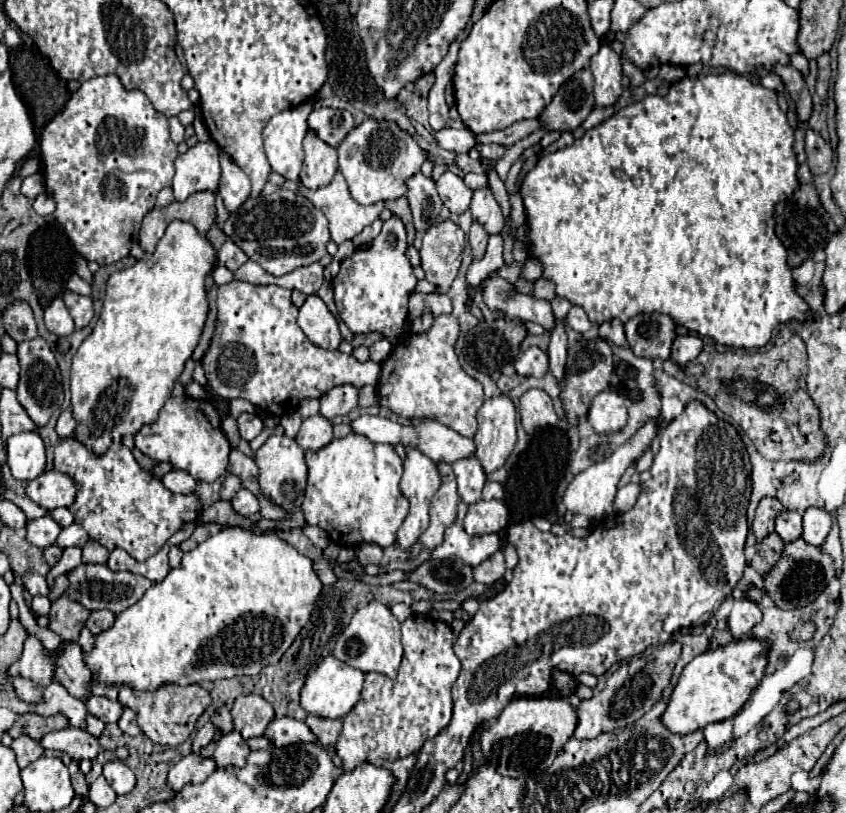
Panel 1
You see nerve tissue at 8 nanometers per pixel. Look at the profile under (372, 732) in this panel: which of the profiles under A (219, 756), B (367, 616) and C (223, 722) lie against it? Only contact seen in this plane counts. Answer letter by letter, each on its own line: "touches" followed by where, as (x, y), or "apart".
A: apart
B: touches (399, 664)
C: apart

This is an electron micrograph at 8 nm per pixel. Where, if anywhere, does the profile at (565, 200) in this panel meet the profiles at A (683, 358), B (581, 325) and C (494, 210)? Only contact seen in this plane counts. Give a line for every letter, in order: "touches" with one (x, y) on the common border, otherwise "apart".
A: touches (697, 334)
B: touches (585, 313)
C: apart

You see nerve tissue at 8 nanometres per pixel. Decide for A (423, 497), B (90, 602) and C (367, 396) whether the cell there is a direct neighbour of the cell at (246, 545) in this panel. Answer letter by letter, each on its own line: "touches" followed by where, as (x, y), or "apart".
A: apart
B: touches (136, 601)
C: apart

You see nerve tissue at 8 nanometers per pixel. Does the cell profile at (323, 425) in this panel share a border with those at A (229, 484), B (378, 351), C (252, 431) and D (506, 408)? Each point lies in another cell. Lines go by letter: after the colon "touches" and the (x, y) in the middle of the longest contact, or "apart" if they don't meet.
A: apart
B: apart
C: apart
D: apart

